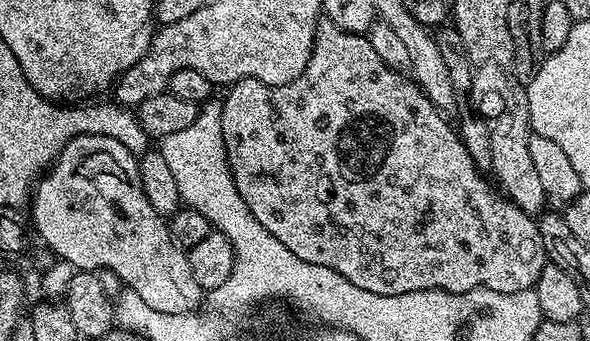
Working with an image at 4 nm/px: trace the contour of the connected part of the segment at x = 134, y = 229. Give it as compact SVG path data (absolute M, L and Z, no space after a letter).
M82 135L75 137L66 145L59 156L56 157L52 163L51 169L47 170L44 176L41 176L38 186L34 191L35 195L31 202L30 209L33 209L32 221L34 224L34 233L41 237L40 241L45 246L48 246L56 253L57 258L62 261L69 261L72 264L73 270L76 271L105 271L109 269L116 277L121 277L125 282L123 283L127 288L138 291L138 295L142 295L147 305L154 307L154 311L169 311L170 303L168 303L168 293L164 290L164 284L168 281L168 273L172 276L172 281L176 285L193 284L192 272L188 266L187 256L180 255L176 257L177 250L164 249L164 237L166 241L166 221L161 213L154 211L154 207L150 207L150 203L146 199L146 191L144 184L140 178L140 162L137 154L126 151L126 147L122 143L118 143L118 139L110 139L106 135Z

